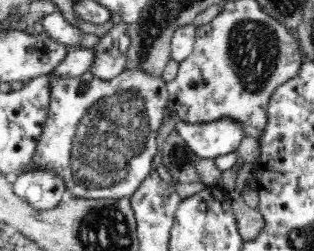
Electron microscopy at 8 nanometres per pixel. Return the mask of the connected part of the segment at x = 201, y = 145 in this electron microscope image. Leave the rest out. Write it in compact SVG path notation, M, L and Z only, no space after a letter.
M178 120L176 129L197 158L214 159L237 152L244 138L239 124L231 121L189 123Z

